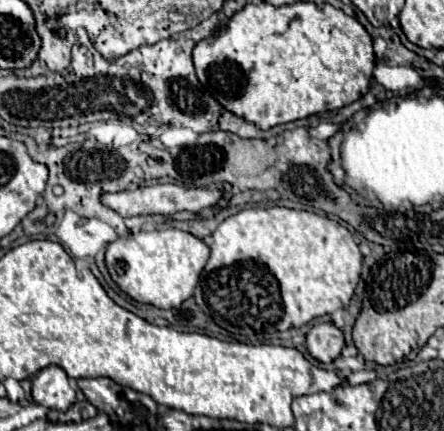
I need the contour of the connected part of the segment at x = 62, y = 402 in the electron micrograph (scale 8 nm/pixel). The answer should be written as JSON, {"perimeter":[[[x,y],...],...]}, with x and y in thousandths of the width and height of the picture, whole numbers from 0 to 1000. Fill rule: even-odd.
{"perimeter":[[[128,847],[92,856],[83,870],[70,875],[70,889],[74,889],[70,903],[74,926],[101,940],[106,949],[151,954],[173,926],[169,903],[155,893],[151,865]]]}

